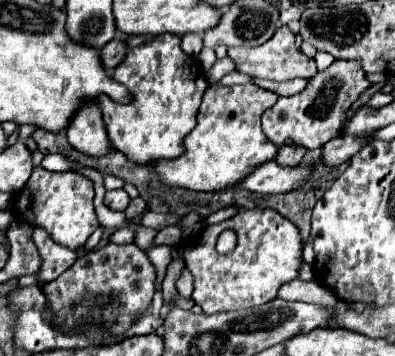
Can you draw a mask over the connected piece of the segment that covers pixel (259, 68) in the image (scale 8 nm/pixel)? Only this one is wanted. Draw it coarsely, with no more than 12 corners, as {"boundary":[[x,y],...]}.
{"boundary":[[281,26],[267,44],[229,48],[237,70],[267,80],[311,78],[315,60]]}

